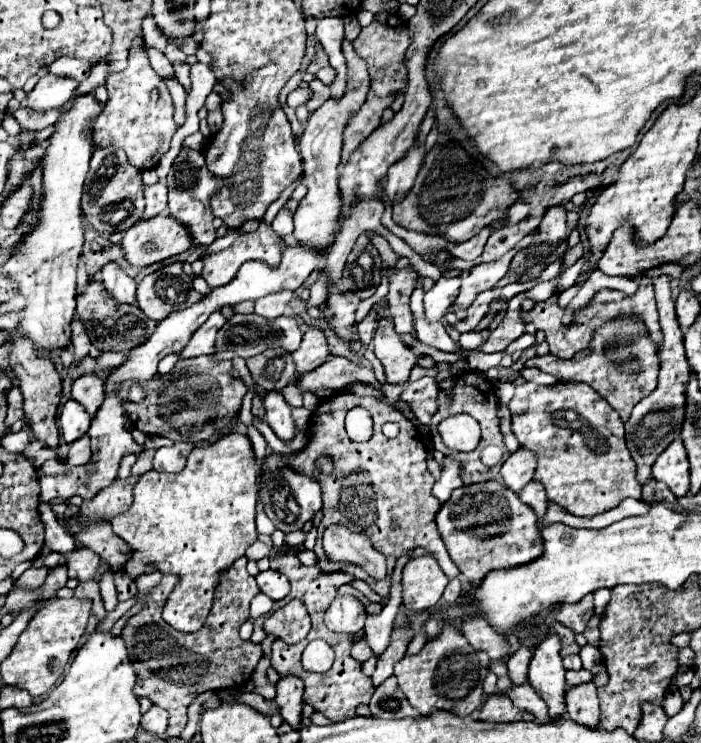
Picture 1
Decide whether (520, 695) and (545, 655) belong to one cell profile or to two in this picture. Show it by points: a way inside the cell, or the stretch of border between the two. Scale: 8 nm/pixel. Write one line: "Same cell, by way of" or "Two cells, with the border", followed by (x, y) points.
Two cells, with the border (527, 681), (532, 685), (532, 688), (534, 688), (534, 690), (542, 697), (542, 700), (544, 700), (544, 702), (547, 704), (549, 721)

